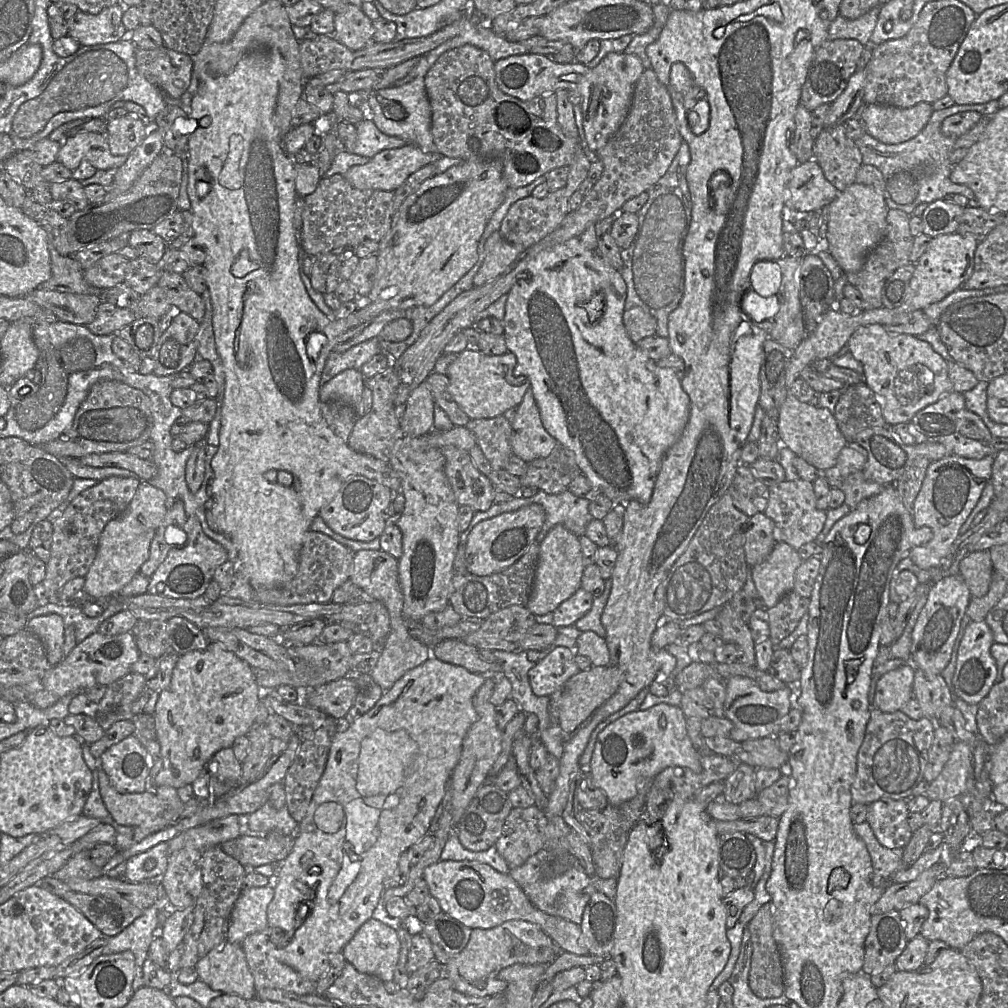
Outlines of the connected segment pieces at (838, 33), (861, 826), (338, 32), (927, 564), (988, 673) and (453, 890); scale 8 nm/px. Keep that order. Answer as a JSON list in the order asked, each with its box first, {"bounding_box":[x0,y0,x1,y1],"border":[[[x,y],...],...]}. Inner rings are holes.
[{"bounding_box":[828,6,880,44],"border":[[[876,6],[857,19],[846,19],[838,15],[829,27],[828,40],[856,39],[861,44],[870,42],[878,21],[880,6]]]},{"bounding_box":[853,821,955,887],"border":[[[867,821],[853,823],[853,827],[870,854],[873,867],[871,881],[874,887],[913,881],[939,862],[948,868],[955,854],[949,853],[946,844],[941,843],[934,851],[924,852],[914,864],[906,867],[902,862],[904,848],[887,848],[880,844]]]},{"bounding_box":[333,3,372,50],"border":[[[348,3],[343,12],[335,13],[333,36],[351,50],[360,50],[372,42],[372,20],[360,7]]]},{"bounding_box":[908,456,995,569],"border":[[[948,456],[931,462],[928,466],[920,491],[912,507],[912,518],[916,527],[929,527],[932,539],[924,545],[916,546],[908,557],[922,569],[939,566],[959,537],[959,530],[976,506],[986,484],[991,482],[995,456],[970,459]]]},{"bounding_box":[951,621,997,704],"border":[[[971,621],[958,648],[955,672],[952,678],[951,690],[968,704],[979,704],[996,683],[997,665],[990,653],[994,643],[993,634],[988,624],[982,621]]]},{"bounding_box":[424,860,588,955],"border":[[[440,860],[424,869],[429,894],[439,903],[442,911],[465,926],[490,929],[510,920],[524,920],[539,926],[565,952],[588,955],[585,939],[578,924],[538,910],[517,882],[491,866],[478,861]]]}]

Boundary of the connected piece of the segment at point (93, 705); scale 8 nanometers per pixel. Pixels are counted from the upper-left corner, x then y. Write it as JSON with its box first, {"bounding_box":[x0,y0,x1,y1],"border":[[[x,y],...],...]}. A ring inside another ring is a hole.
{"bounding_box":[68,672,146,731],"border":[[[130,672],[109,684],[100,702],[91,701],[84,692],[74,694],[68,710],[71,715],[91,717],[106,731],[117,721],[133,719],[132,703],[145,689],[146,677]]]}

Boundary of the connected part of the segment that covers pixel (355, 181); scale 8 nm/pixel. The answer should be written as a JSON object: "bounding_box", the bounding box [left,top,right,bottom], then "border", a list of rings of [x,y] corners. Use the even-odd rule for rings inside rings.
{"bounding_box":[343,143,440,192],"border":[[[406,143],[395,149],[382,150],[364,165],[354,165],[343,175],[359,190],[394,192],[412,173],[436,161],[440,155],[423,152]]]}

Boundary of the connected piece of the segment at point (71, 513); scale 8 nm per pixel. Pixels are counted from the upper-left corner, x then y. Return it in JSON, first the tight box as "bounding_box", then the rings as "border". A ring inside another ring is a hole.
{"bounding_box":[37,476,141,602],"border":[[[112,476],[99,481],[95,486],[81,492],[66,508],[64,513],[52,522],[52,545],[50,559],[46,564],[46,575],[42,583],[37,588],[43,599],[50,602],[59,598],[59,592],[63,586],[71,579],[85,577],[88,573],[98,550],[100,535],[105,526],[113,519],[121,515],[133,499],[141,480],[137,477],[123,478]]]}

